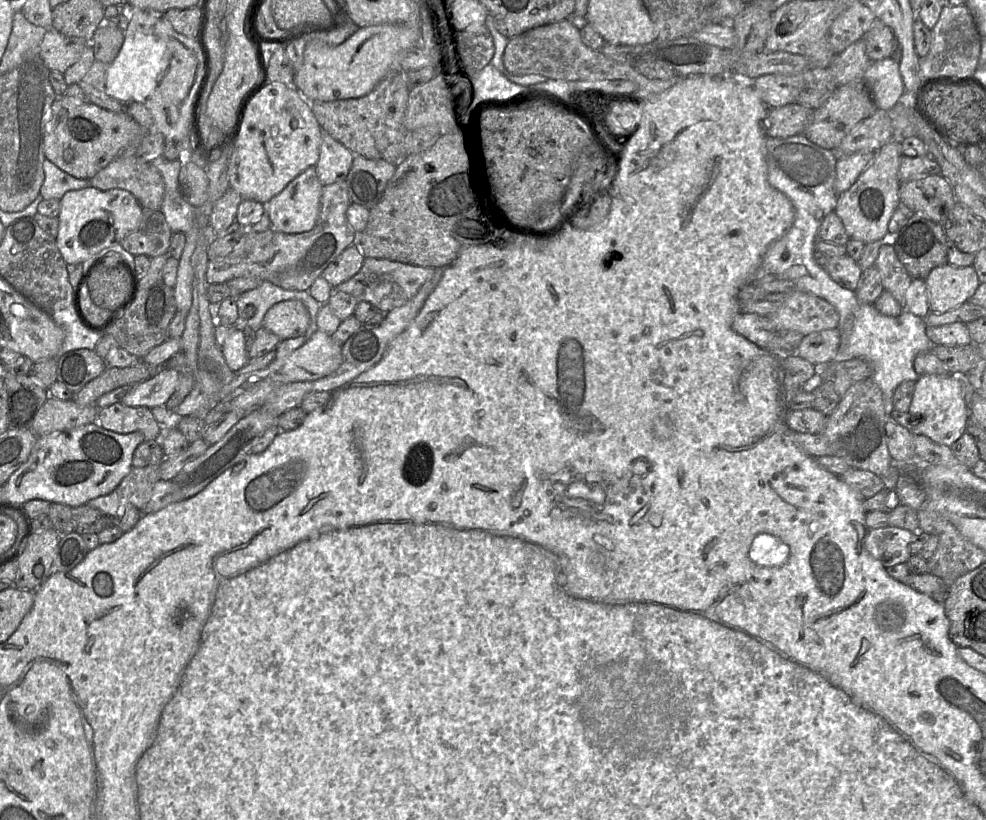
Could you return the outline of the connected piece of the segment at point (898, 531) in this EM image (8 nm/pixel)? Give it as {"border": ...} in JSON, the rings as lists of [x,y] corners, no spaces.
{"border":[[[887,526],[870,529],[864,539],[864,547],[872,557],[887,568],[906,563],[911,556],[910,544],[914,533],[903,528]]]}

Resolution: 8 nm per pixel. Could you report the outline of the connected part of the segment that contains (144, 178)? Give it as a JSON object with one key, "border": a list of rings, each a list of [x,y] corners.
{"border":[[[126,147],[110,164],[90,178],[90,184],[100,190],[124,189],[132,193],[143,208],[160,210],[165,194],[165,183],[157,168],[135,156],[135,147]]]}

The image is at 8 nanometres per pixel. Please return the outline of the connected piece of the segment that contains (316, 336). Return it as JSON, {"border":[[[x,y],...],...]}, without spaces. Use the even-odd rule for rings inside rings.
{"border":[[[318,329],[287,357],[272,377],[284,384],[317,380],[332,374],[341,363],[342,346]]]}

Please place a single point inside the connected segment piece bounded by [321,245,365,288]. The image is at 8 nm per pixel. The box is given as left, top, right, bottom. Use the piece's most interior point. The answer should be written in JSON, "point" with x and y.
{"point":[350,261]}

